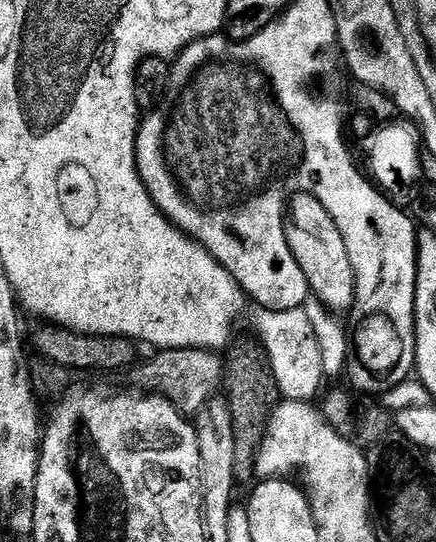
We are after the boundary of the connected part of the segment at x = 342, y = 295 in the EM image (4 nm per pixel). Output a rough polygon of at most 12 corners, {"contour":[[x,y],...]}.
{"contour":[[315,193],[291,195],[288,247],[332,312],[355,294],[345,231]]}

